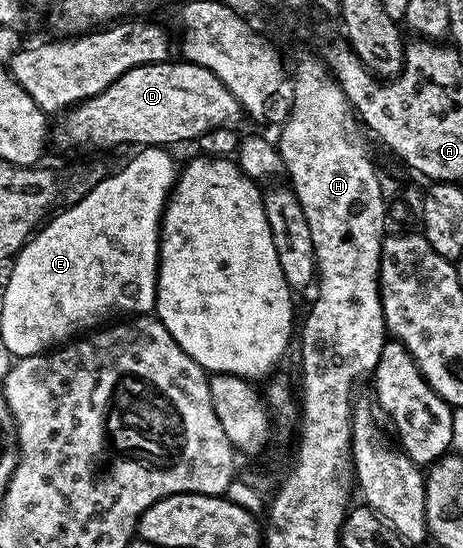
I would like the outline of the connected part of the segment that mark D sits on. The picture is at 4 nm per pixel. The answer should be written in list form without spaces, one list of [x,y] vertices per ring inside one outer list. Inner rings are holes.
[[[167,62],[140,65],[122,74],[117,81],[97,96],[90,97],[68,108],[59,117],[60,121],[50,128],[50,140],[62,151],[71,148],[116,148],[119,144],[135,146],[173,146],[183,140],[199,141],[202,134],[215,128],[239,125],[242,109],[234,94],[210,70],[187,62]]]

